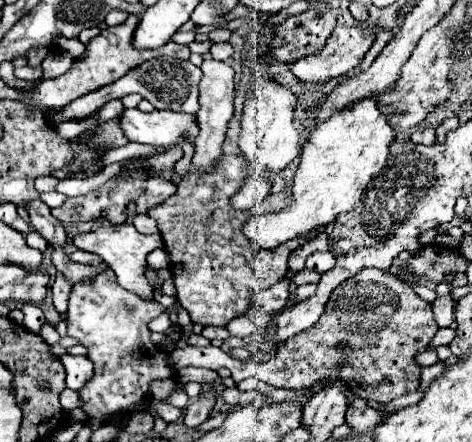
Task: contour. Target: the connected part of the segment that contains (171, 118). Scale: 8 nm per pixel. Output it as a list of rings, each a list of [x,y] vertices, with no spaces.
[[[124,109],[124,113],[118,119],[118,125],[120,125],[120,129],[124,131],[124,135],[130,141],[148,143],[148,145],[170,145],[170,143],[176,143],[182,137],[186,137],[183,162],[176,162],[175,172],[180,177],[189,172],[191,159],[194,154],[194,139],[198,135],[198,125],[196,125],[196,119],[192,115],[178,115],[174,111],[152,111],[152,113],[144,113],[140,109]]]

